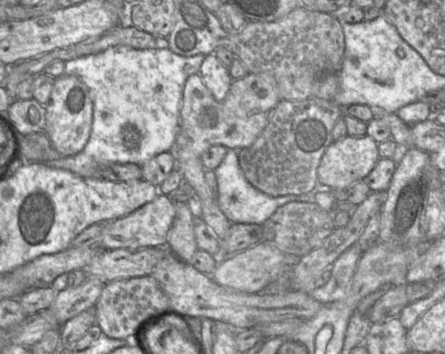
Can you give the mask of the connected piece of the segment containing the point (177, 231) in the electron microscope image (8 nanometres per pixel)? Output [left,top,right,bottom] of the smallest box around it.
[167,203,198,263]

